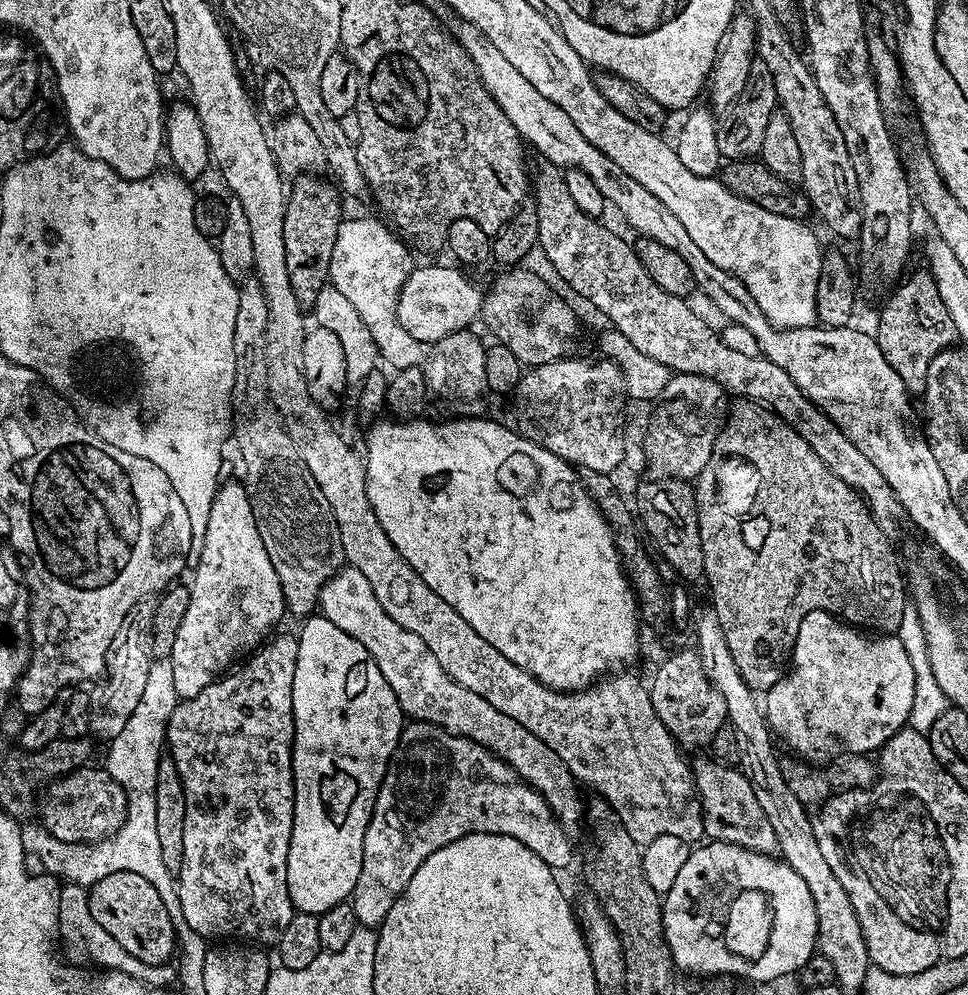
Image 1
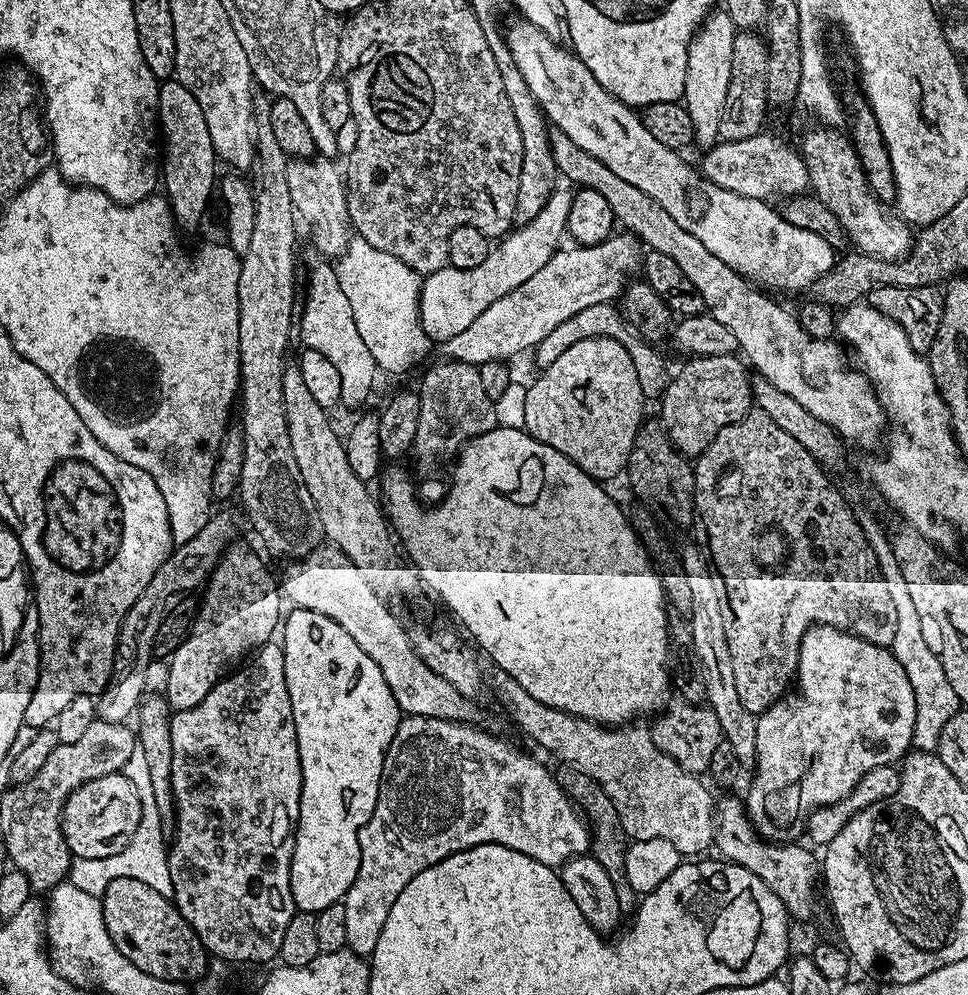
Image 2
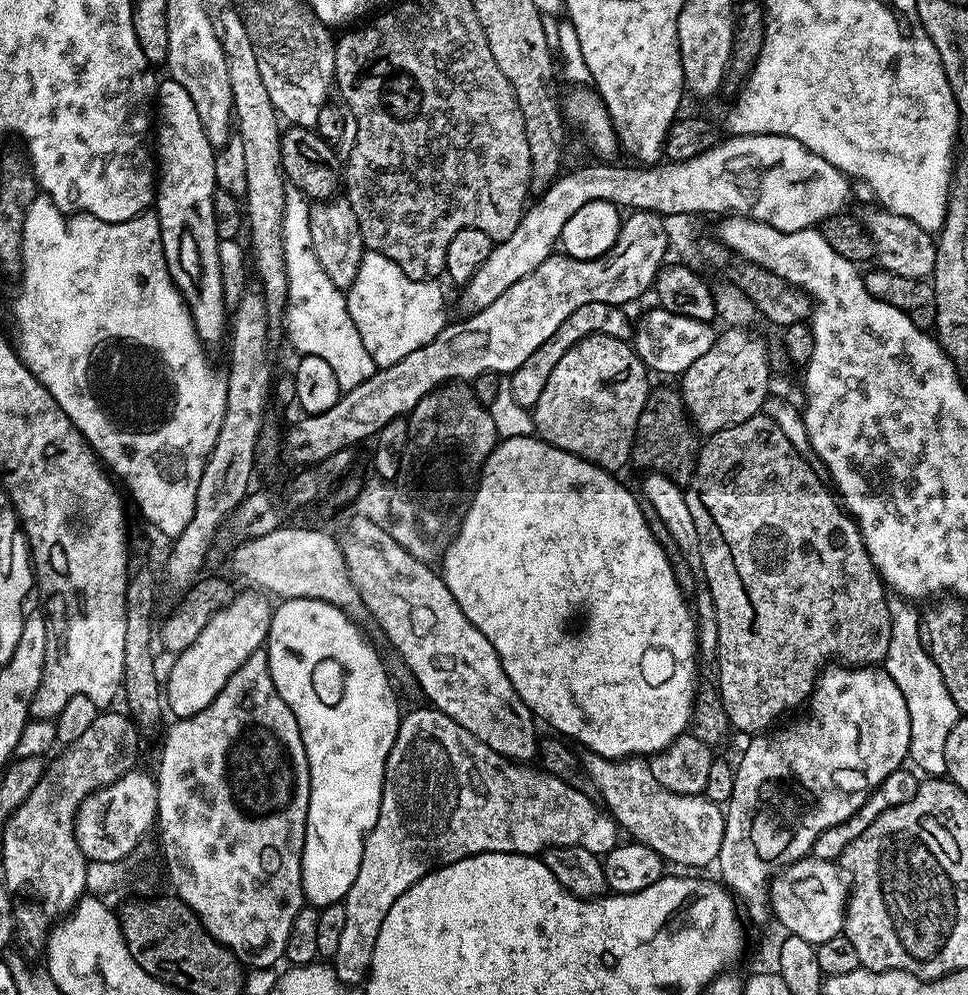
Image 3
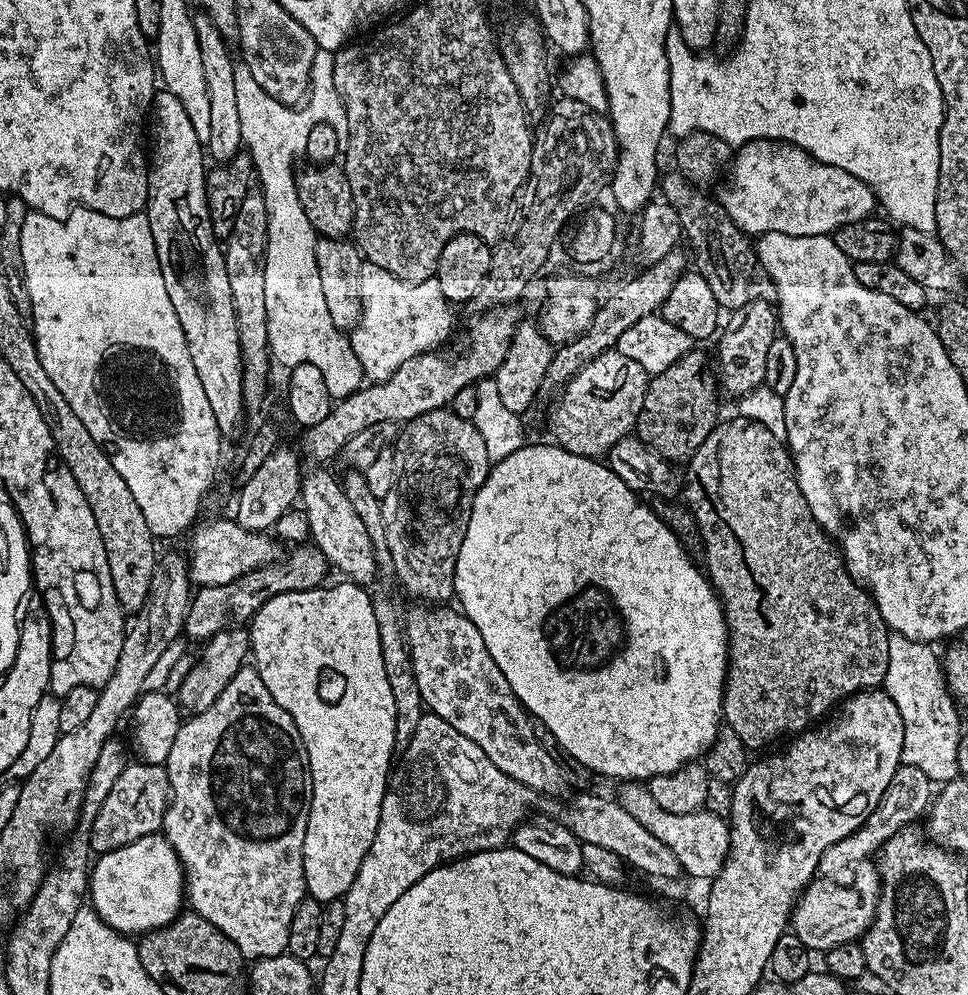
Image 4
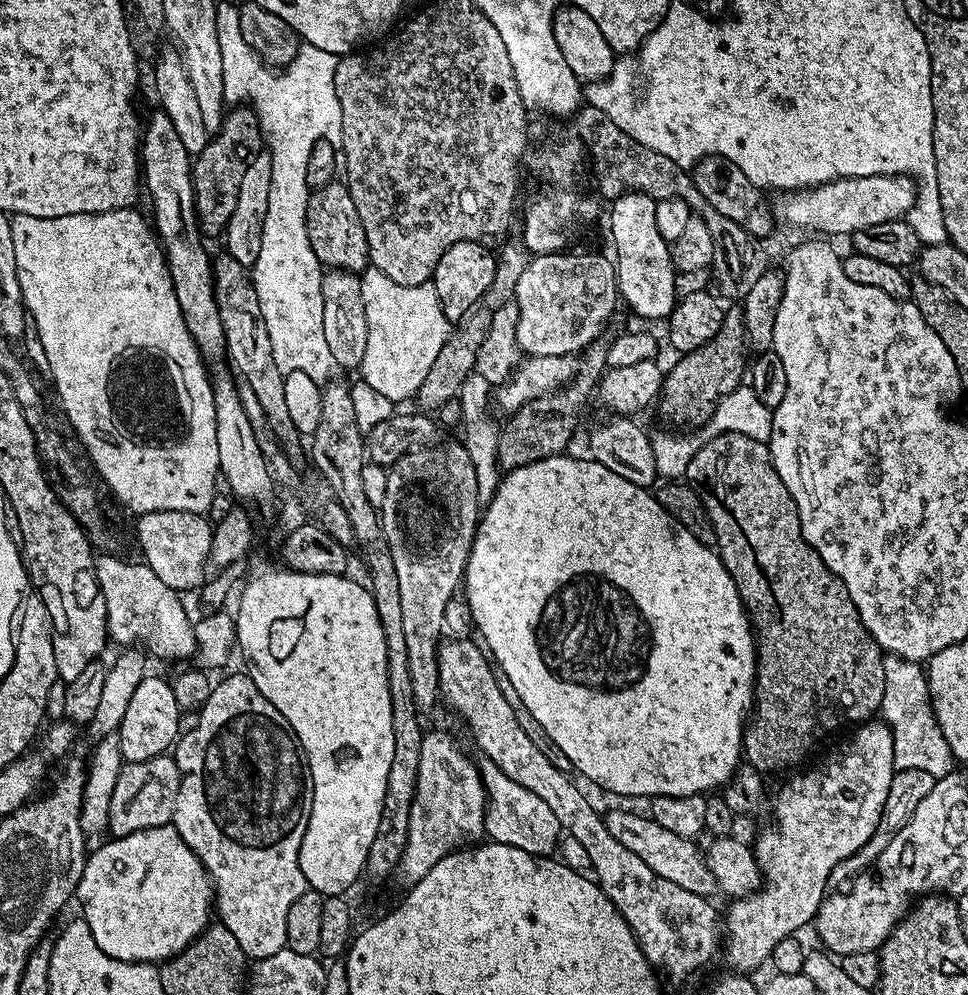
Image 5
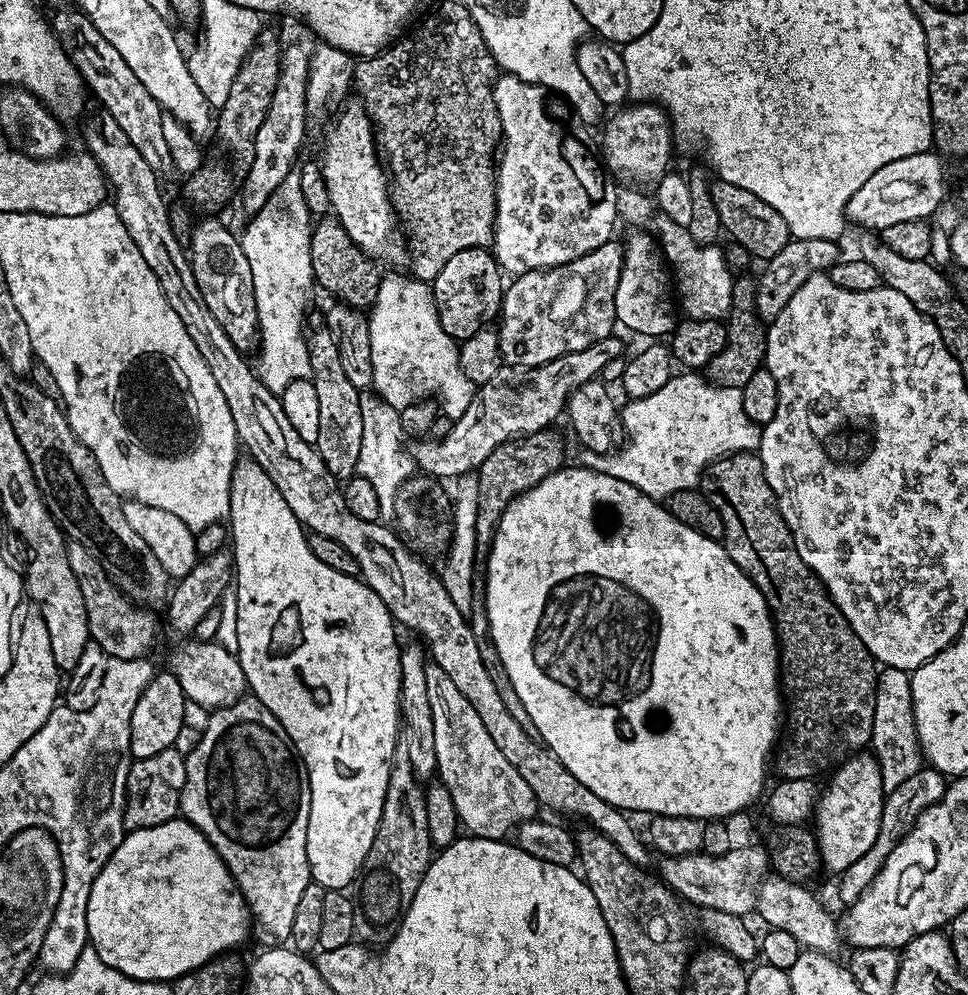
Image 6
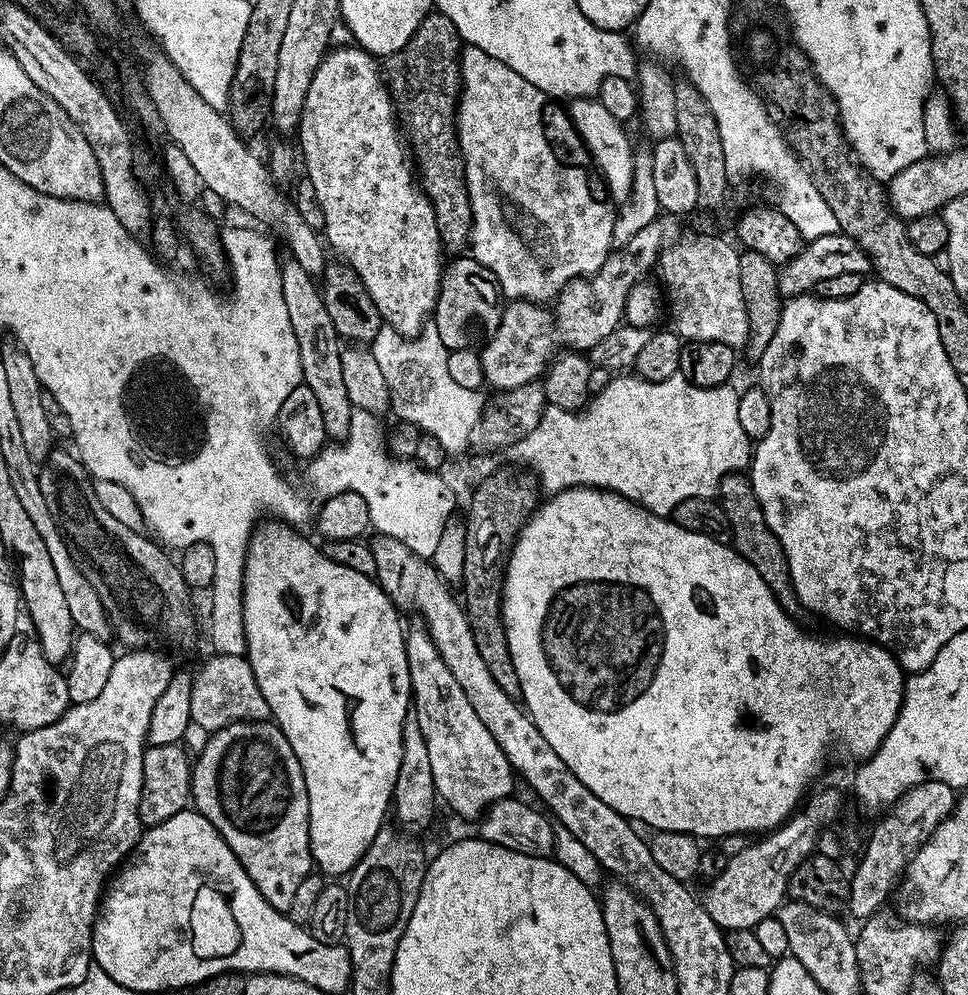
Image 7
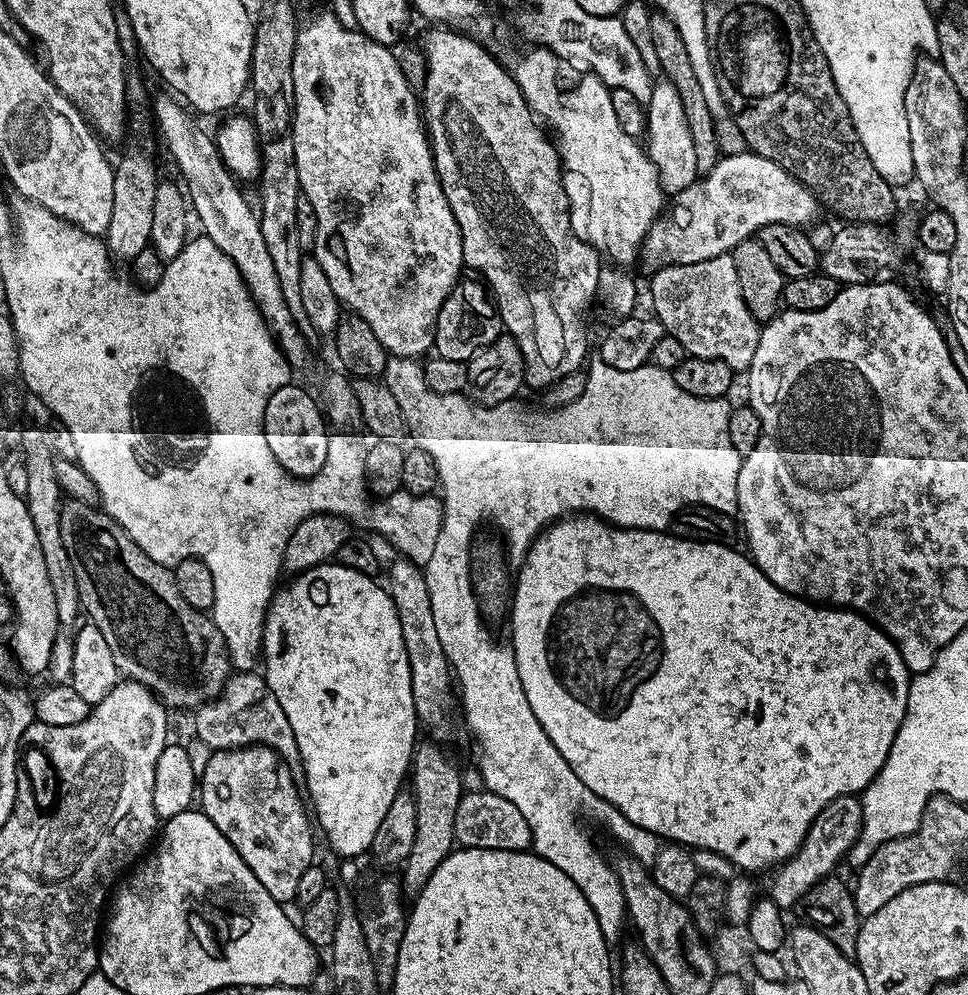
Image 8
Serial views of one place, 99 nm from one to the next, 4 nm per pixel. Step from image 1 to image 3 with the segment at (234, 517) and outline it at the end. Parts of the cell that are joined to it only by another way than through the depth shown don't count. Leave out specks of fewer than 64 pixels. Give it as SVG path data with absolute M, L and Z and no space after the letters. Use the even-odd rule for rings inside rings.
M248 591L252 592L233 595L232 601L222 606L210 622L206 622L206 630L198 634L197 640L179 653L168 683L163 685L167 711L172 711L176 720L185 720L206 710L246 658L265 647L274 604L259 591Z

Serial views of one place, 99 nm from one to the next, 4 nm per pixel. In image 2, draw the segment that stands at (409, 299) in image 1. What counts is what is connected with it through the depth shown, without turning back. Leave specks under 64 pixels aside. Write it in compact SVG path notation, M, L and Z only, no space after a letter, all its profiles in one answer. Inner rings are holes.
M571 191L553 192L546 206L539 211L538 218L519 225L515 229L517 232L514 230L505 235L501 239L505 240L489 251L486 262L469 268L445 266L423 277L420 286L420 321L429 340L443 342L454 338L454 334L466 330L466 326L470 326L470 322L474 322L482 310L486 310L486 306L494 306L498 298L522 286L522 282L527 282L533 274L542 270L542 266L546 266L546 262L550 262L550 258L561 247L560 239L566 236L572 195Z

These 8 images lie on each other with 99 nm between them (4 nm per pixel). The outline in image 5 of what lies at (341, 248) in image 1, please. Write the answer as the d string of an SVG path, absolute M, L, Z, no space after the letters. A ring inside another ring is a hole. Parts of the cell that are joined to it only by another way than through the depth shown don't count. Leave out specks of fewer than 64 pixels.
M371 266L364 269L360 285L362 302L366 302L368 337L366 354L362 354L358 369L359 379L394 402L411 401L418 386L422 386L422 378L430 374L430 366L434 366L434 358L438 358L438 350L442 350L450 331L450 321L442 310L436 286L431 282L398 286L382 270Z

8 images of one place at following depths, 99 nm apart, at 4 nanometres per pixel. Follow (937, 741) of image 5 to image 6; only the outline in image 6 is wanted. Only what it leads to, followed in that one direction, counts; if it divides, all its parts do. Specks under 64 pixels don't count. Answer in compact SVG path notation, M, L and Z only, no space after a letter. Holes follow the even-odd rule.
M884 668L879 673L876 682L874 726L870 748L876 759L880 761L882 786L885 793L897 789L906 778L922 767L922 753L912 709L912 682L909 673L897 668Z

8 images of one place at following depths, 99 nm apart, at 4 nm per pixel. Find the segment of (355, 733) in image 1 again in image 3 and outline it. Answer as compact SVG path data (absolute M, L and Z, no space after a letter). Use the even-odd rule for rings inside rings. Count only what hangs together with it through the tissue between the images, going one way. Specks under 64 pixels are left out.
M310 598L280 600L273 607L272 621L266 641L272 681L282 698L282 702L286 702L286 706L290 706L290 710L298 722L298 730L302 734L302 746L306 750L306 758L310 766L310 806L306 814L306 834L304 835L304 849L302 850L302 890L304 891L305 901L317 910L331 904L341 903L344 895L350 890L350 886L354 886L354 878L358 878L358 866L362 866L364 838L370 829L376 825L376 819L380 813L386 758L394 746L394 738L398 734L398 726L402 715L402 707L400 708L399 702L396 701L396 692L392 689L391 682L388 681L388 672L384 669L384 664L380 661L375 646L364 641L364 632L356 623L357 621L347 612L330 602L311 600Z

